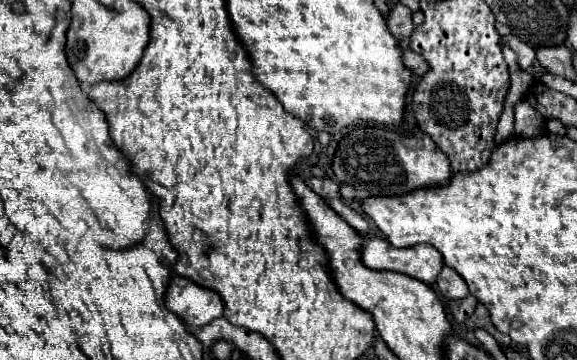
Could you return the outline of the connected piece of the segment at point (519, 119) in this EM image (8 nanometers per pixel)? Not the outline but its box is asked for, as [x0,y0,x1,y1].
[514,101,546,137]

